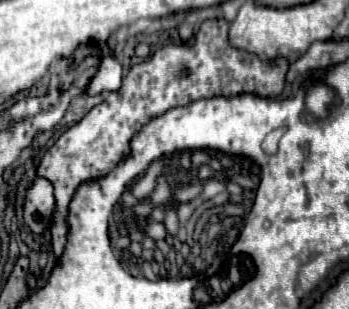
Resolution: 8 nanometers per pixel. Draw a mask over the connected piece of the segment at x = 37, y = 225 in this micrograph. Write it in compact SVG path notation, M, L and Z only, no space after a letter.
M37 178L33 188L27 192L25 198L25 224L31 228L33 234L41 236L51 220L53 220L53 204L55 204L55 196L53 196L53 184L49 184L49 180L45 178Z

